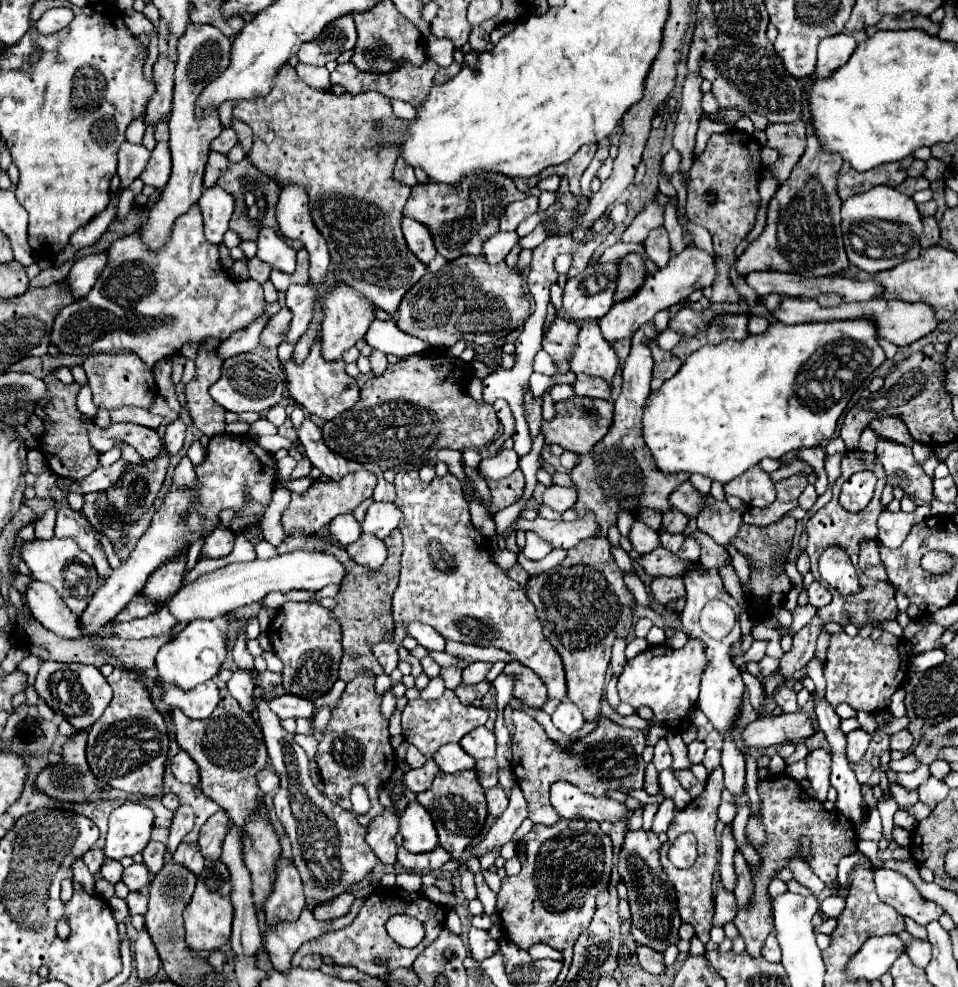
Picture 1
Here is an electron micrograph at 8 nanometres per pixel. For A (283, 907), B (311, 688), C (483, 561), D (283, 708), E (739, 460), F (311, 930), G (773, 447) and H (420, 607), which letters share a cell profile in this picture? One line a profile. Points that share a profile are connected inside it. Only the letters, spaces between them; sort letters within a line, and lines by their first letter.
A
B
C H
D
E G
F

